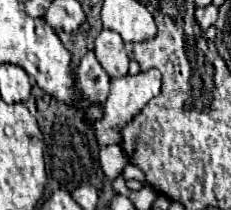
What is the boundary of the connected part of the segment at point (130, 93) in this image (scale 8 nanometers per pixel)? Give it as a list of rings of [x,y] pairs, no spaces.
[[[152,69],[152,71],[140,71],[138,75],[126,75],[124,79],[114,79],[110,83],[110,95],[104,103],[104,111],[102,111],[102,117],[98,121],[92,123],[92,131],[94,131],[94,137],[98,141],[100,147],[108,147],[108,145],[118,145],[122,141],[122,129],[132,121],[132,117],[136,113],[140,113],[140,109],[154,97],[160,93],[160,79],[162,75]]]

